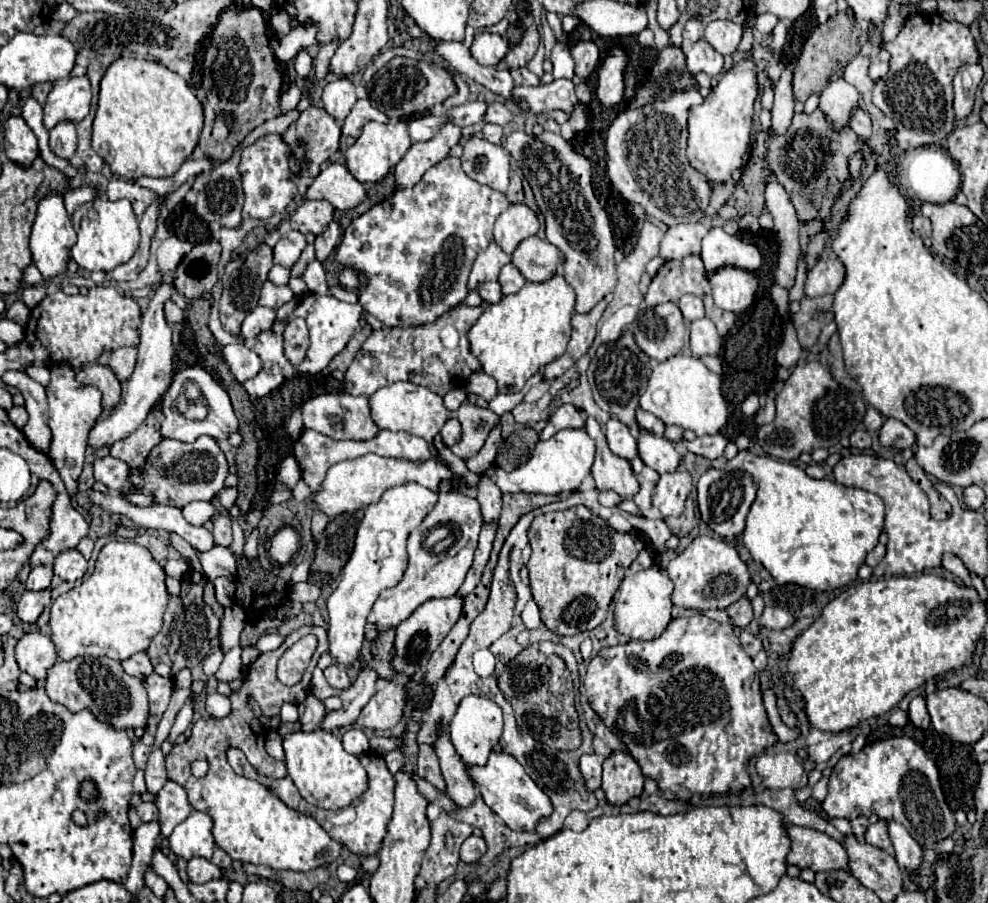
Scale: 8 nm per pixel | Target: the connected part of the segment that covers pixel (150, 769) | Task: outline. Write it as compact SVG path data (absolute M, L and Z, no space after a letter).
M160 748L152 750L150 758L148 758L148 766L146 766L146 786L148 792L158 798L158 792L162 790L162 786L166 784L166 768L164 768L164 754Z

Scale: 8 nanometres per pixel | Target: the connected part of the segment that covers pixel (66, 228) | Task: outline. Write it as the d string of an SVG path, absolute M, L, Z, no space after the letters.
M48 192L40 202L36 210L36 220L32 224L30 234L30 250L32 250L32 262L42 272L44 278L58 276L66 270L66 262L70 256L70 248L76 244L76 232L70 222L70 214L64 208L62 192Z

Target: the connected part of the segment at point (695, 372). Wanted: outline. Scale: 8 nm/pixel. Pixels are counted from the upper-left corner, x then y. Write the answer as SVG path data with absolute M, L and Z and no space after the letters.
M672 356L654 366L648 388L640 398L640 408L660 418L666 426L680 426L696 432L696 436L718 434L728 420L728 408L722 398L722 380L710 372L696 356Z

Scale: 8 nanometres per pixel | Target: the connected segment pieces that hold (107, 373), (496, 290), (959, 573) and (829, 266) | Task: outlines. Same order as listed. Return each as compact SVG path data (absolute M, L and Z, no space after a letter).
M84 364L78 368L78 380L90 386L96 386L102 392L102 406L114 408L120 402L120 380L116 378L114 370L106 364Z
M482 282L478 286L478 294L484 302L488 304L496 304L500 298L502 298L502 292L500 292L500 284L498 282Z
M946 553L942 557L941 565L956 577L960 578L967 587L972 587L970 573L963 562L956 555Z
M818 260L806 278L806 296L818 298L824 294L834 294L844 282L844 266L840 260Z

